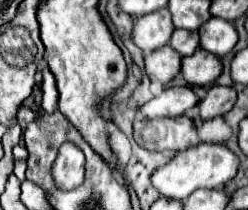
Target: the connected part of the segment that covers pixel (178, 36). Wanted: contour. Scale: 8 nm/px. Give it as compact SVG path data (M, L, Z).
M174 30L170 46L180 52L182 56L192 56L196 48L200 46L200 36L198 32L188 32L188 30Z

